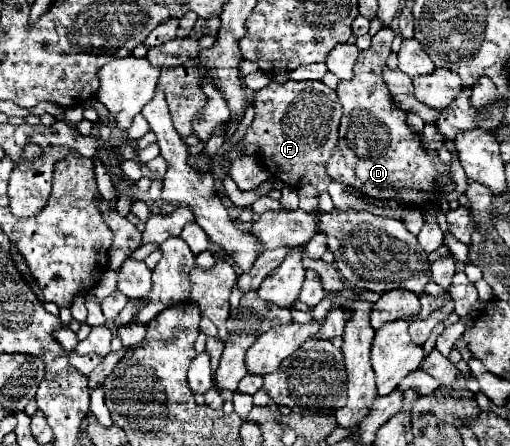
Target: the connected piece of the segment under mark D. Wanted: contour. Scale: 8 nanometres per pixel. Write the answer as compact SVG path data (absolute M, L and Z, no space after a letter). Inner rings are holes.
M381 28L373 36L371 46L359 54L359 60L355 64L355 78L353 78L355 82L339 82L337 86L337 96L343 106L343 118L339 128L339 146L335 146L335 154L331 154L331 162L327 162L327 174L331 174L333 180L349 184L371 198L397 200L403 204L419 204L425 208L433 208L435 204L439 206L441 202L441 196L435 188L437 178L439 176L451 178L451 174L449 174L449 166L443 164L437 154L427 154L421 148L419 134L415 134L407 126L405 112L393 104L387 84L383 82L383 68L385 68L387 56L391 54L393 38L395 38L395 32L391 28Z

